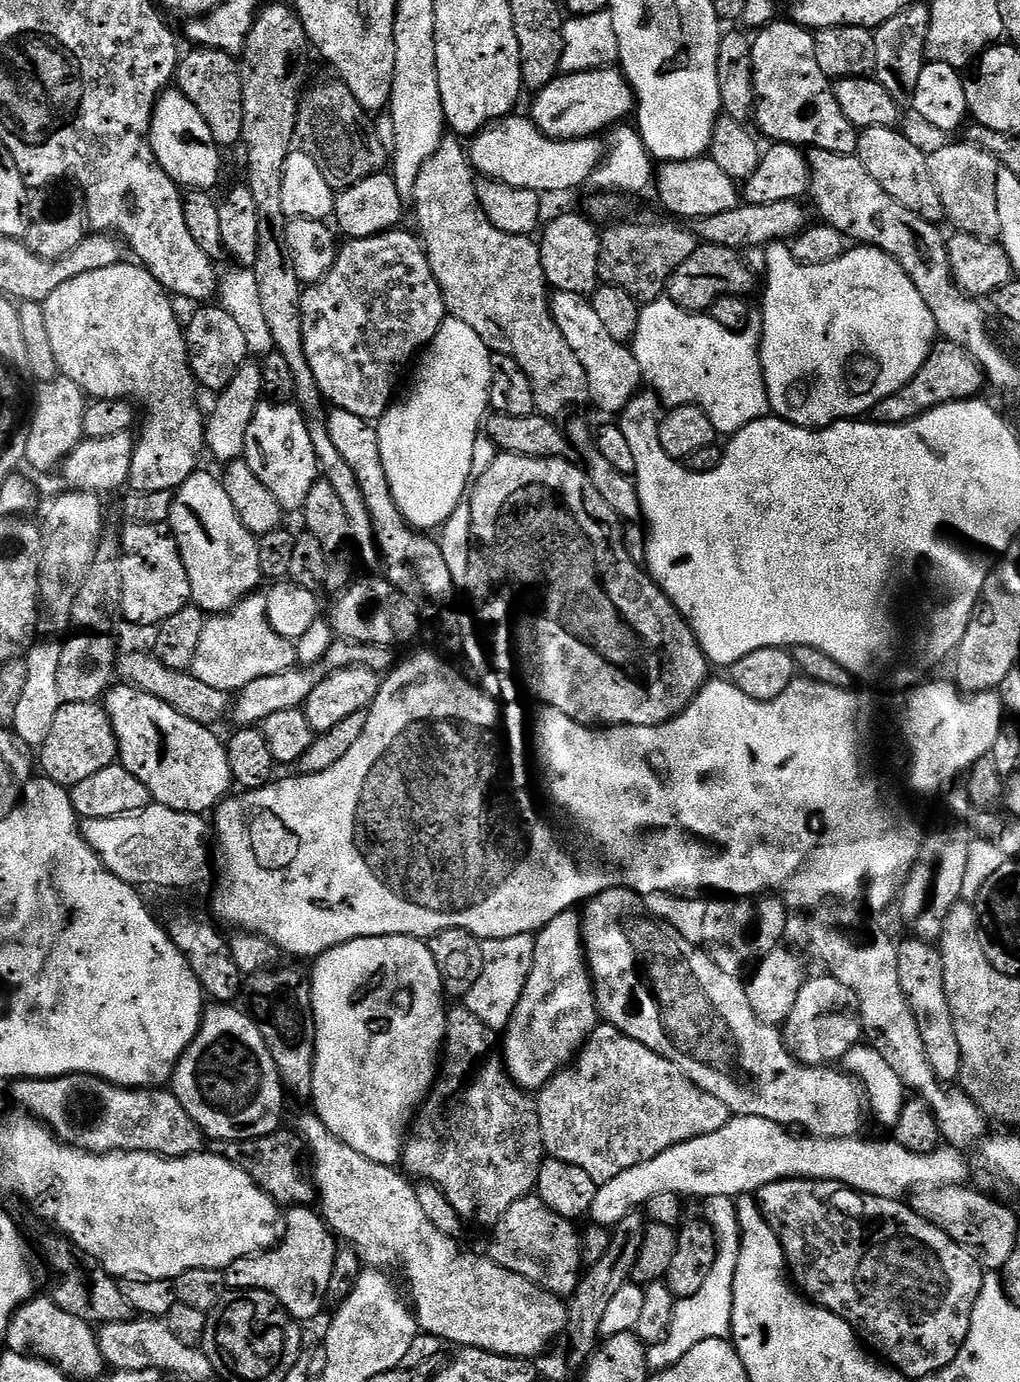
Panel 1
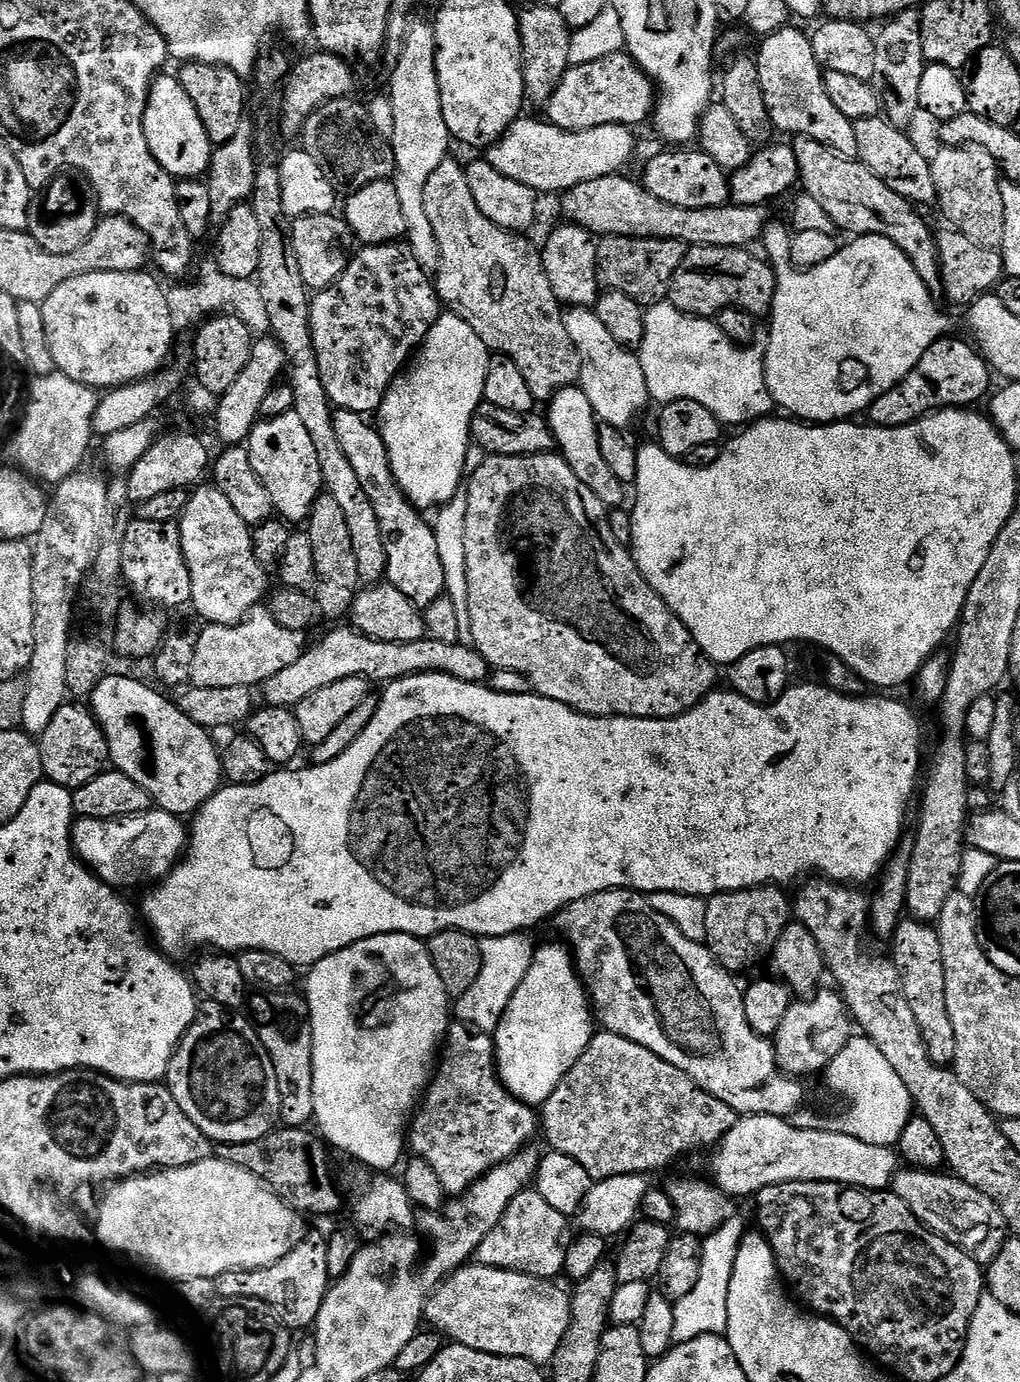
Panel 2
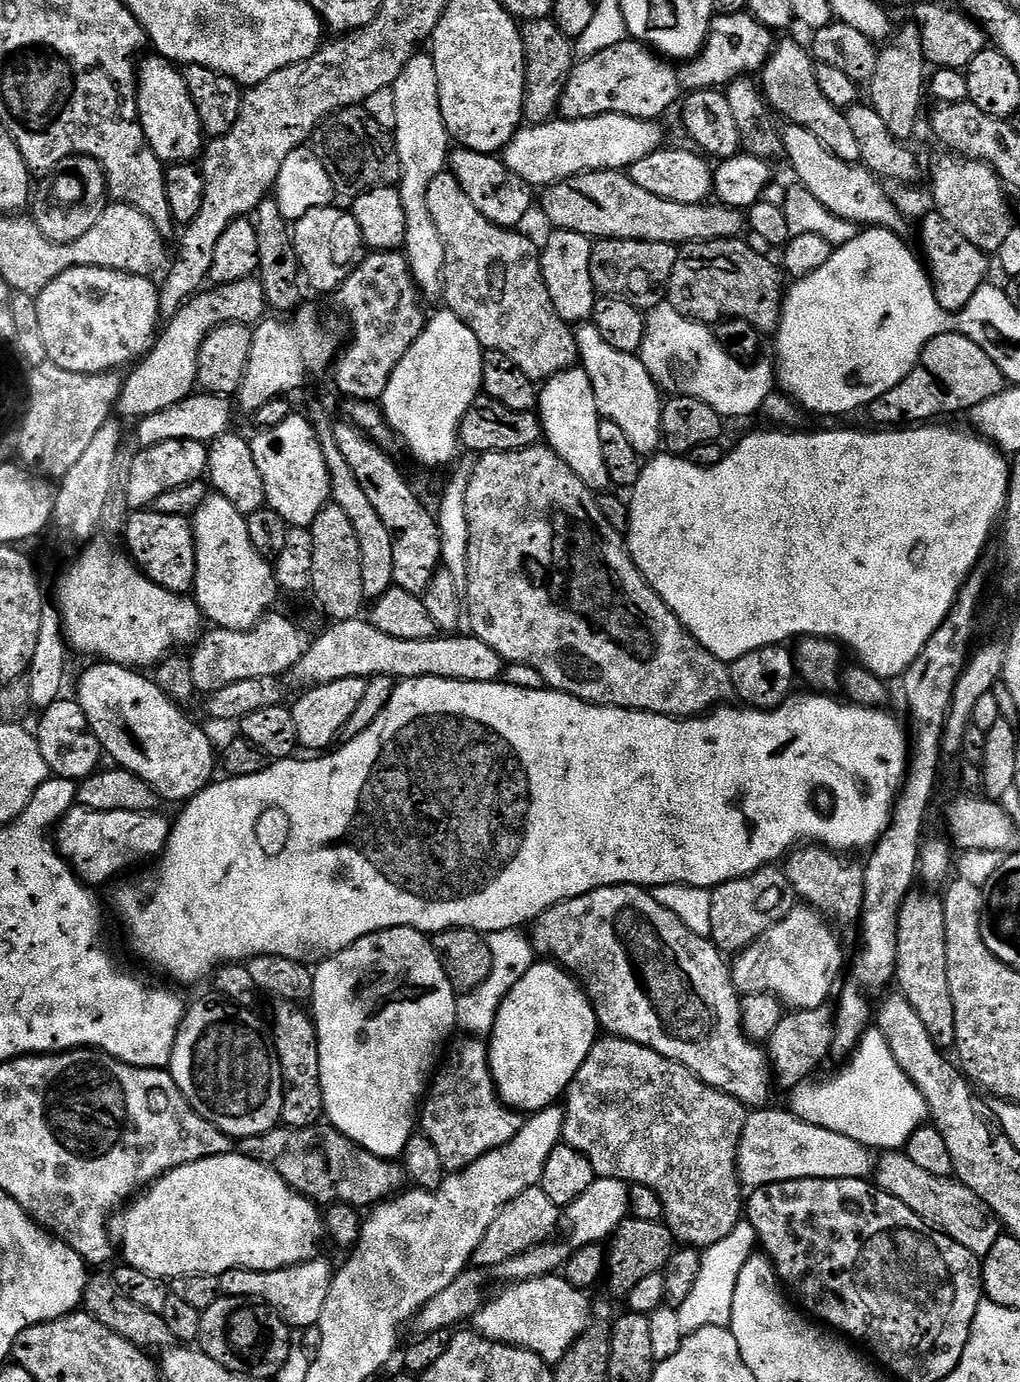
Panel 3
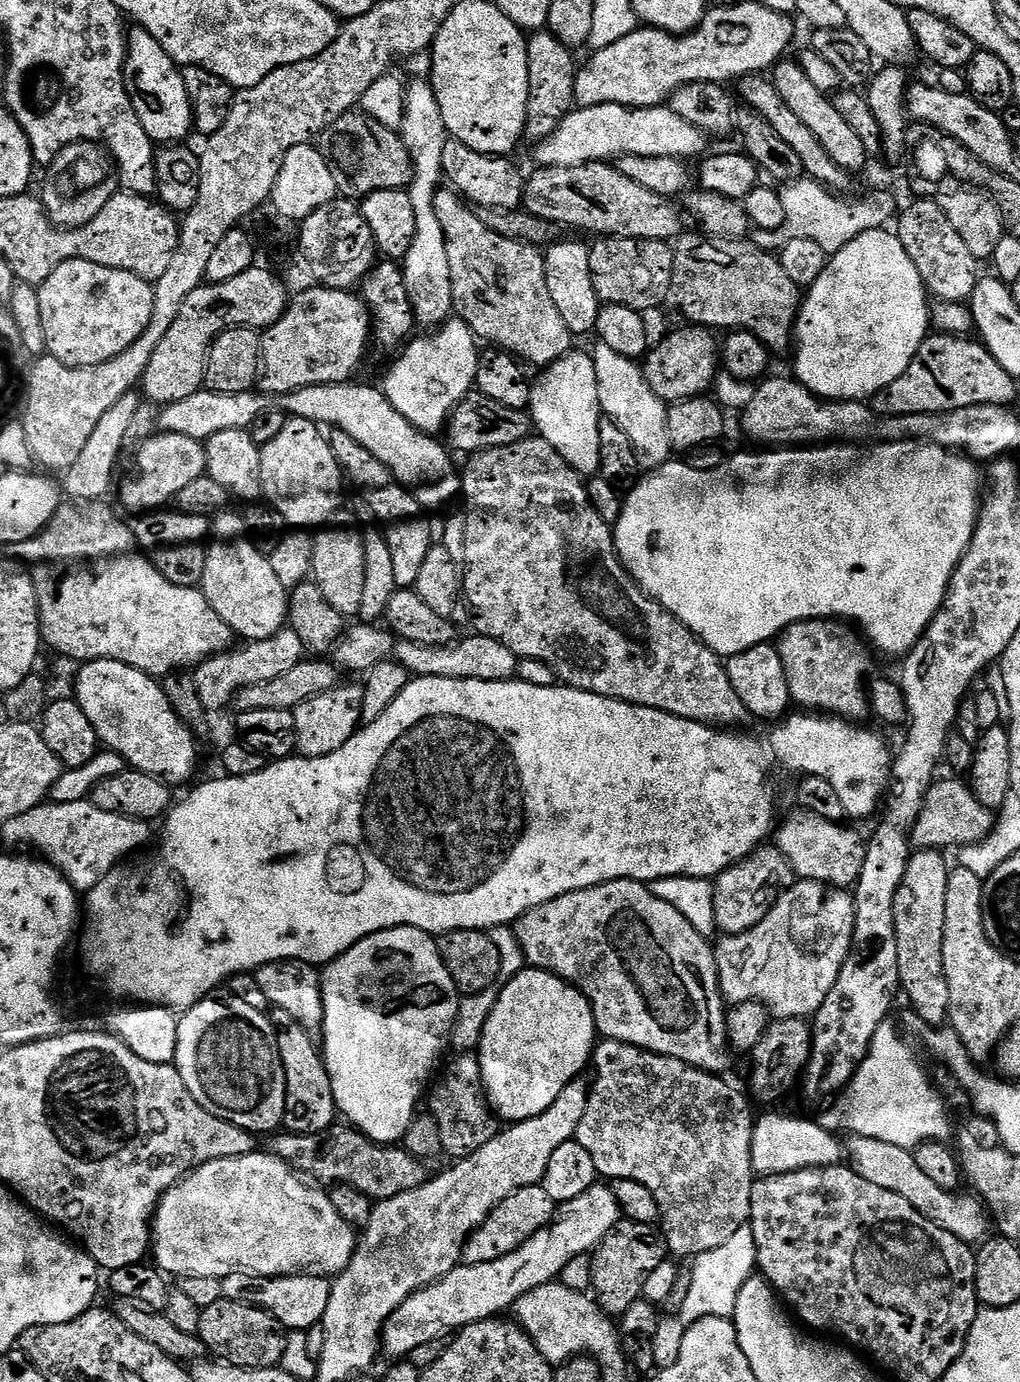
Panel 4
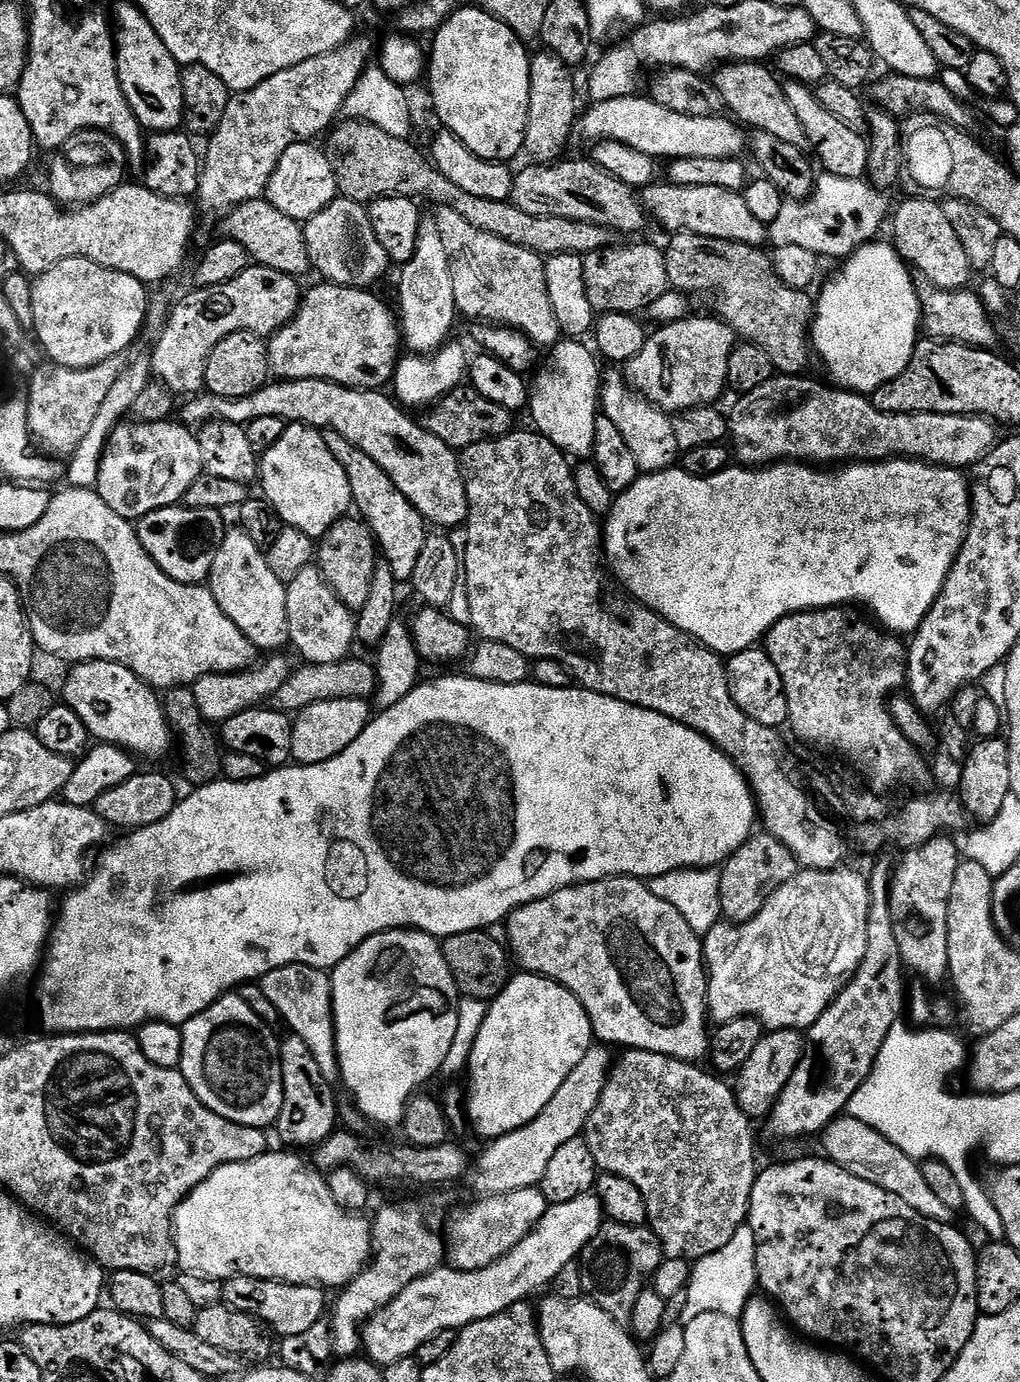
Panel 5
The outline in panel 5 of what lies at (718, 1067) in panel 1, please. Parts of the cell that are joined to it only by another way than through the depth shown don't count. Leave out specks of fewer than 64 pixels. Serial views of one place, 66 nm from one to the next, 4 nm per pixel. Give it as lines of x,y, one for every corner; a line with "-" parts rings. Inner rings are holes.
611,876
605,880
595,880
594,882
586,882
585,884
575,884
569,888
563,888
557,892
551,892
546,898
535,900
529,904
523,904
522,907
514,909
508,916
506,921
508,927
508,940
506,939
507,947
510,949
511,955
521,964
525,973
533,976
545,976
547,980
558,982
566,990
570,990
574,994
574,998
578,998
578,1002
582,1002
582,1006
586,1010
586,1014
592,1023
593,1037
601,1045
613,1046
612,1044
621,1044
621,1049
635,1050
638,1052
657,1052
663,1056
673,1056
676,1060
686,1060
689,1062
700,1062
700,1059
707,1057
710,1052
710,1017
708,1015
708,970
704,967
704,945
701,937
694,930
690,930
690,926
686,922
686,918
682,918
682,914
678,914
678,910
674,910
674,906
670,906
670,902
662,902
662,898
658,898
658,894
654,894
649,890
647,883
643,879
634,876

